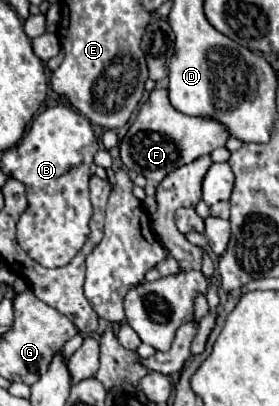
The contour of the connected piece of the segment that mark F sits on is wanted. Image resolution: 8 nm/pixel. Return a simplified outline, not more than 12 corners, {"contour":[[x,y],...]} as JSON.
{"contour":[[156,88],[122,138],[128,170],[162,182],[224,146],[220,122]]}

